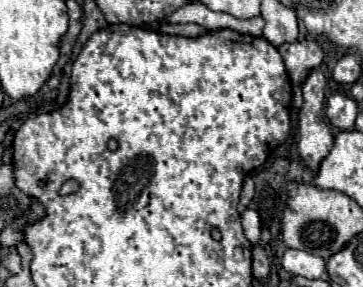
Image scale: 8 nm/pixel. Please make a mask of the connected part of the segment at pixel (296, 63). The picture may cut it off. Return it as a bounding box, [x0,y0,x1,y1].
[278,39,324,85]

